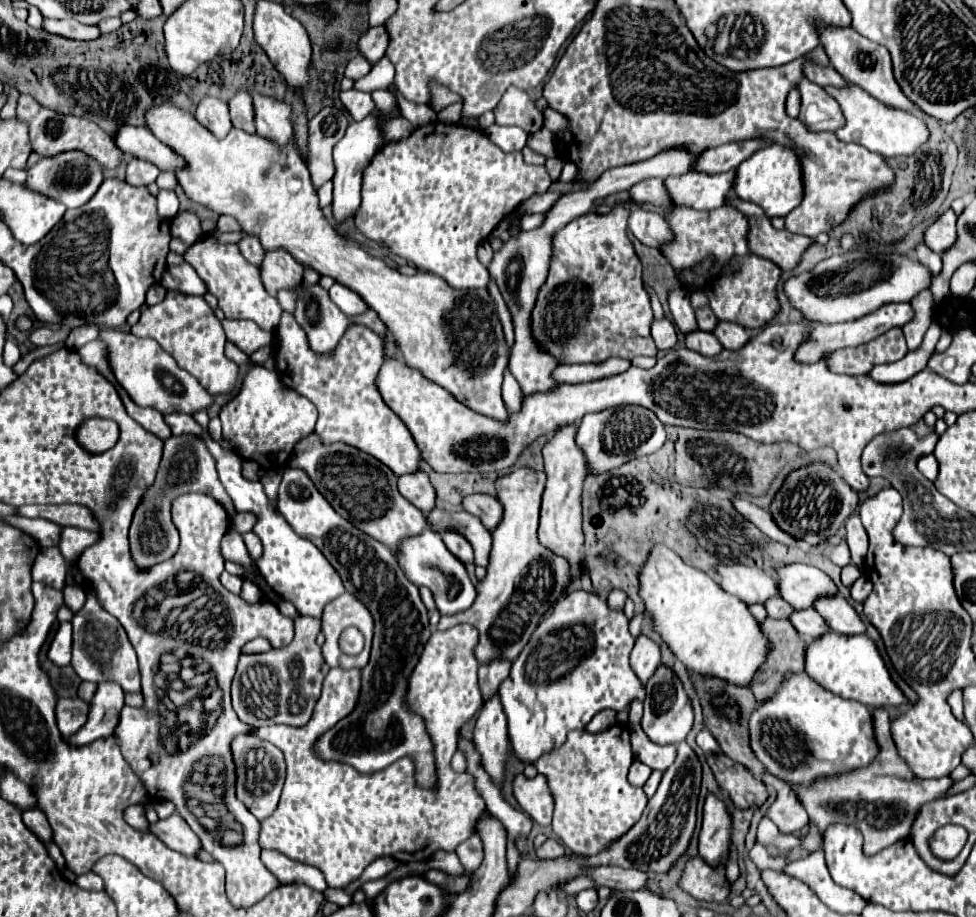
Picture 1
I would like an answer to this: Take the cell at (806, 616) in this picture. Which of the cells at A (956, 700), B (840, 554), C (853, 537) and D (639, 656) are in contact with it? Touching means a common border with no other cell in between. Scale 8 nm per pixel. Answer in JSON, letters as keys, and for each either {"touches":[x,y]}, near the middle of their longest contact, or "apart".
{"A":"apart","B":"apart","C":"apart","D":"apart"}

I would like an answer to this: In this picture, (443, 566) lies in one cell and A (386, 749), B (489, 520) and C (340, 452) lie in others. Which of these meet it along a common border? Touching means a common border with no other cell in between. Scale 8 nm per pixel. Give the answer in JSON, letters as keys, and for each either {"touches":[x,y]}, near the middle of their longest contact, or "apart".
{"A":{"touches":[403,571]},"B":"apart","C":{"touches":[409,536]}}

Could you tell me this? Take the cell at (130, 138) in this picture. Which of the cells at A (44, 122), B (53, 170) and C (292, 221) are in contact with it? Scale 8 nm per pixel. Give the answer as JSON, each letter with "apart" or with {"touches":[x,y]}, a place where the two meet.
{"A":{"touches":[119,147]},"B":"apart","C":{"touches":[167,146]}}

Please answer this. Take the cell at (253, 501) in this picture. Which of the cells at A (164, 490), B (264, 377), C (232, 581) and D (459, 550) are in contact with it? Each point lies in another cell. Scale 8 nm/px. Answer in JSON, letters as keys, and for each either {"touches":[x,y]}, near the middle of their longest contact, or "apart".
{"A":{"touches":[215,464]},"B":{"touches":[237,454]},"C":"apart","D":"apart"}

